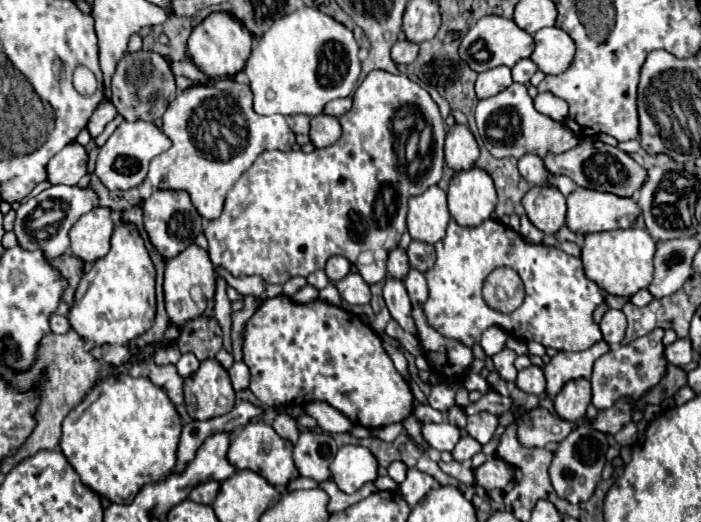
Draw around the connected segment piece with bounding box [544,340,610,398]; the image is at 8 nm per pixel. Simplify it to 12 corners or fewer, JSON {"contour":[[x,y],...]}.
{"contour":[[600,340],[582,352],[558,352],[544,366],[546,392],[568,380],[590,378],[594,362],[610,350]]}

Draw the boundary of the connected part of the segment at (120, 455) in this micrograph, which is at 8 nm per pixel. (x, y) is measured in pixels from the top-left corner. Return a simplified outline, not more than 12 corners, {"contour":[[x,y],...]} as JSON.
{"contour":[[144,376],[100,380],[62,422],[84,484],[132,504],[174,470],[180,416]]}

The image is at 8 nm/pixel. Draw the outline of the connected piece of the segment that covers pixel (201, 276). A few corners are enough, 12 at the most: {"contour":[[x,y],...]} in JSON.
{"contour":[[192,244],[166,262],[166,312],[176,326],[214,298],[216,270]]}

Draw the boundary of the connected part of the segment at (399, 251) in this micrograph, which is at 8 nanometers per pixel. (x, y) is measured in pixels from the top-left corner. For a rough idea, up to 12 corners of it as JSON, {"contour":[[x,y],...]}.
{"contour":[[404,248],[388,254],[388,274],[404,278],[408,272],[408,256]]}

